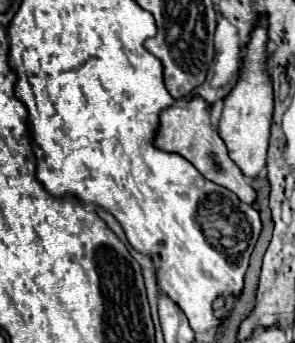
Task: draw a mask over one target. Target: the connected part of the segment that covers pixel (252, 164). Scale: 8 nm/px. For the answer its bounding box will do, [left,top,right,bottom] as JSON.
[220,18,272,180]

